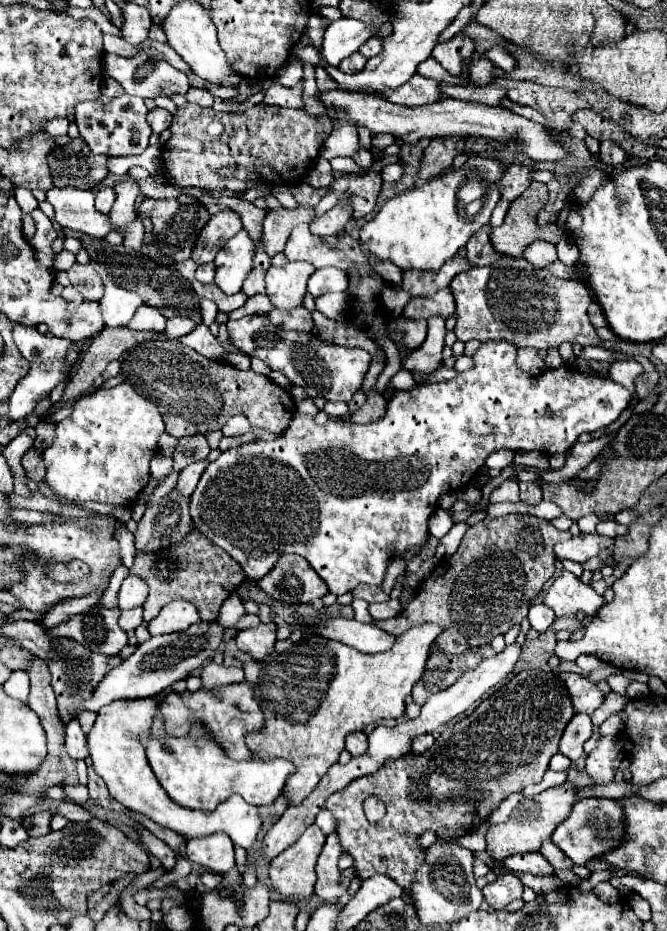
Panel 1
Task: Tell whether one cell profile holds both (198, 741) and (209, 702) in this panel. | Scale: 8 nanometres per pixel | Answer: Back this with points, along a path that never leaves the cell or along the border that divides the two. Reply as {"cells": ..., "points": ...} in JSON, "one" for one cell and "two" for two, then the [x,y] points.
{"cells":"two","points":[[167,735],[172,737],[190,736],[194,723],[200,723],[202,727],[207,729],[208,735],[223,748],[229,758],[236,761],[250,760]]}

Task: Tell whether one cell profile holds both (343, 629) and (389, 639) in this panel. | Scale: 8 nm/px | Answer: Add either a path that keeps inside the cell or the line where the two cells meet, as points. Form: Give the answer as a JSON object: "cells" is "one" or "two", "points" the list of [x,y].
{"cells":"one","points":[[356,641]]}

